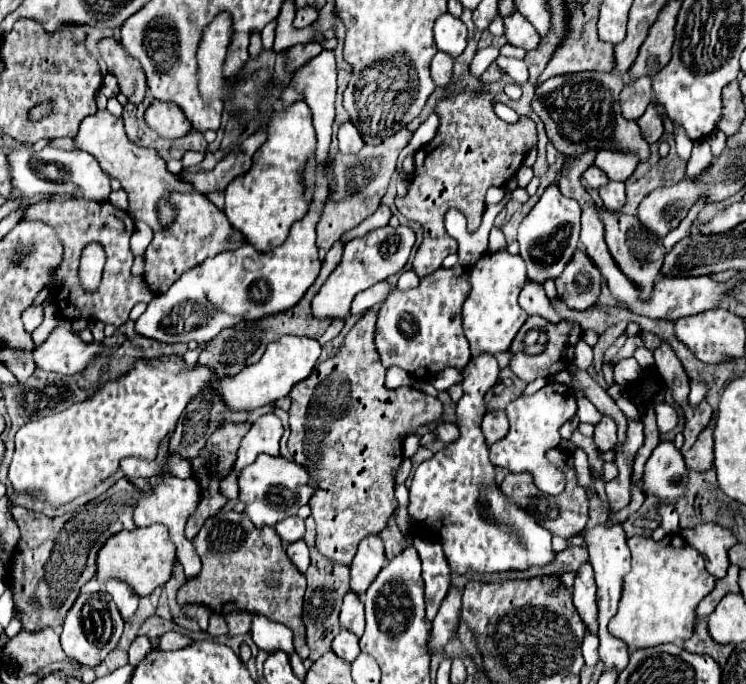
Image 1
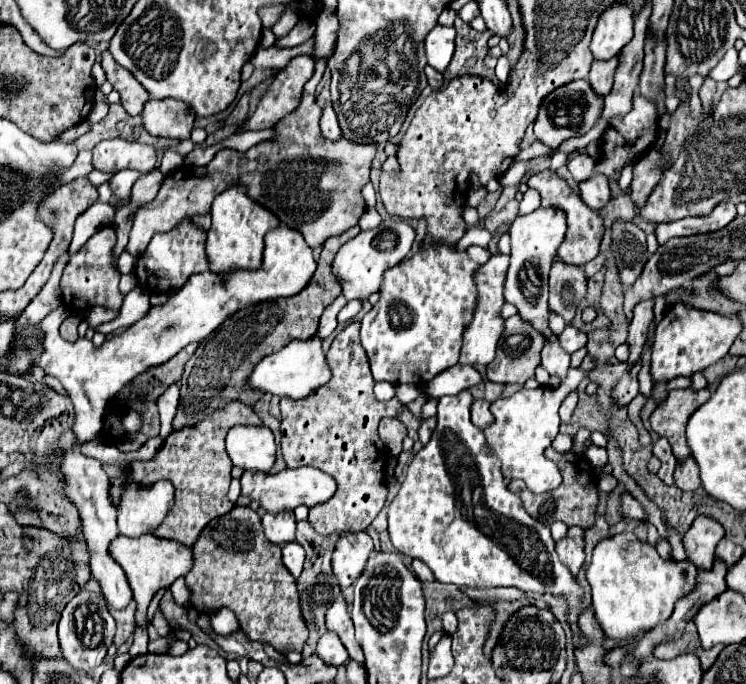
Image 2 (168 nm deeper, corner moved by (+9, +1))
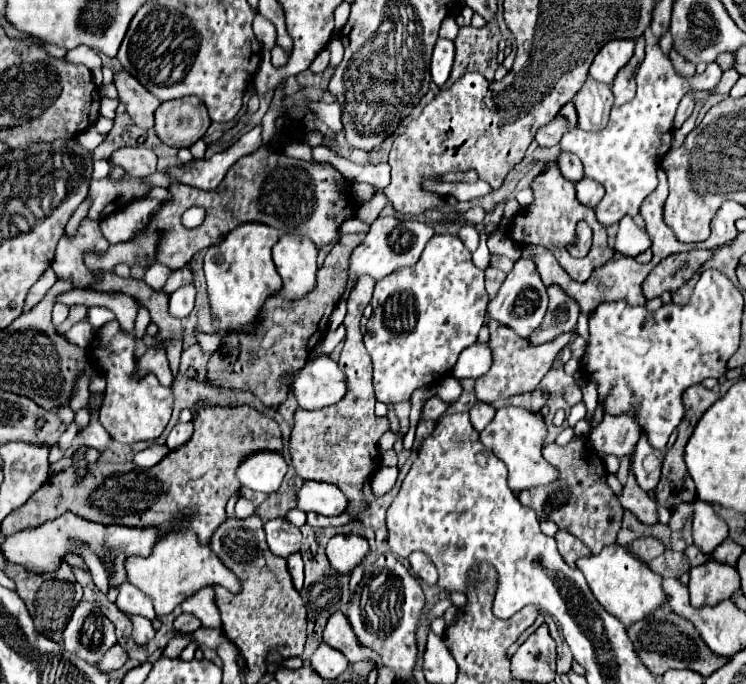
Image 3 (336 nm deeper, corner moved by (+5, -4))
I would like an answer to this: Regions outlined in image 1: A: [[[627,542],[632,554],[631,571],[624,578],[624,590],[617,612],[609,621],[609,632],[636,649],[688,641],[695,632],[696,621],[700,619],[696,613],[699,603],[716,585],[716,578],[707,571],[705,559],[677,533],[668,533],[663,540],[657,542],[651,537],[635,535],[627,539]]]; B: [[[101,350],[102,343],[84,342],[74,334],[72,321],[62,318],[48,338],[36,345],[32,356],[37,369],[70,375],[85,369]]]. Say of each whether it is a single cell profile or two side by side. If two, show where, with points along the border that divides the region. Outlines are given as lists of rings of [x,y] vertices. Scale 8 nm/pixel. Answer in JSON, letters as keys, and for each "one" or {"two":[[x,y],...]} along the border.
{"A":"one","B":"one"}

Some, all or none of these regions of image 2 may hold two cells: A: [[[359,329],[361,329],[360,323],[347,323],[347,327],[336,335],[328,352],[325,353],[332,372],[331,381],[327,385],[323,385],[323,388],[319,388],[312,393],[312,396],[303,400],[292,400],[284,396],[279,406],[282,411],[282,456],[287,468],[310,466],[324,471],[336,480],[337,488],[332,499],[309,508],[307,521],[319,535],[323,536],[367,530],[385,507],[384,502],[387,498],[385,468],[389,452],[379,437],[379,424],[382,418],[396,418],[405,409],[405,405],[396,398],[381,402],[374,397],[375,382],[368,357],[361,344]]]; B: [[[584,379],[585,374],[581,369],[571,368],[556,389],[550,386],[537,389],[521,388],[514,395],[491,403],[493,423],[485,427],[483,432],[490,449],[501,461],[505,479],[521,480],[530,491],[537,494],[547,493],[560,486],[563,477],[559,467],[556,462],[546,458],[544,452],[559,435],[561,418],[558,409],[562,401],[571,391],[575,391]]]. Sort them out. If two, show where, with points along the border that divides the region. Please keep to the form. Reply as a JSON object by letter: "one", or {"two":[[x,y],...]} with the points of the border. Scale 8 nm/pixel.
{"A":"one","B":"one"}

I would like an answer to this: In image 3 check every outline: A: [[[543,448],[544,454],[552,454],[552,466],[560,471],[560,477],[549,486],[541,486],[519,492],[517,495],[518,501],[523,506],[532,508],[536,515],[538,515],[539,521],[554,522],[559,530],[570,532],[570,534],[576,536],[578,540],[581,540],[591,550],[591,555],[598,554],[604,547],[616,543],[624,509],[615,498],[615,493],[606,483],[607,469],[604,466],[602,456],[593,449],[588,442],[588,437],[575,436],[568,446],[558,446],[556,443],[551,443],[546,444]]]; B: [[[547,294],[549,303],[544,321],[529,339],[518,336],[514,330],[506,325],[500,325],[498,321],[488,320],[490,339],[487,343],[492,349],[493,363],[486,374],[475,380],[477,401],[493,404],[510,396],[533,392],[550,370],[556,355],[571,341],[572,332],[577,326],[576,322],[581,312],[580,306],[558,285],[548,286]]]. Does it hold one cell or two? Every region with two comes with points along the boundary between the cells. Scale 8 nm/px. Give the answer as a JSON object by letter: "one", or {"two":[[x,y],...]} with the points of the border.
{"A":"one","B":{"two":[[571,333],[562,333],[550,341],[539,344],[532,344],[529,339]]}}

